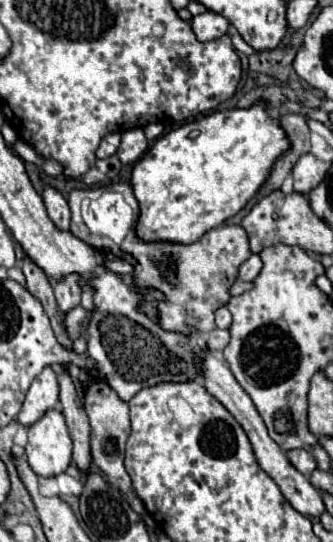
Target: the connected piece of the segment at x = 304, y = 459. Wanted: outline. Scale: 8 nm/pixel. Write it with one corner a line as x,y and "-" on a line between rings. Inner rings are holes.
289,450
287,456
289,456
291,464
293,464
301,474
305,474
305,476
309,476
309,474
317,468
315,458
313,458
309,452
305,452
305,450

